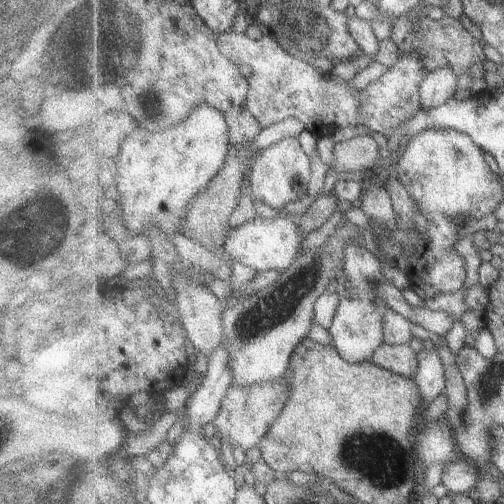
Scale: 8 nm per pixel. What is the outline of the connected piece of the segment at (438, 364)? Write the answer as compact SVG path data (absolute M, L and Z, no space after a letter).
M438 348L422 349L419 352L420 372L414 376L424 404L434 405L440 394L446 392L446 374L444 362Z

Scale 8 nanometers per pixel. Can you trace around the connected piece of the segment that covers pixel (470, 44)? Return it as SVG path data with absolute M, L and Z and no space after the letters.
M402 15L400 20L394 25L393 35L391 39L398 44L400 48L400 57L408 56L408 54L416 54L420 52L420 56L424 56L427 61L428 68L432 73L438 68L450 68L454 70L458 76L462 74L472 74L472 85L469 87L474 94L482 93L490 90L488 82L486 82L486 64L488 56L486 50L482 46L482 41L478 40L460 18L453 18L448 15L440 20L432 20L428 16L420 18L420 24L412 24L408 16Z

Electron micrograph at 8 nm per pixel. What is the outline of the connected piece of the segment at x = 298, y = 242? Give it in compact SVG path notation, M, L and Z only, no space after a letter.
M278 215L274 218L258 216L229 231L223 248L234 261L254 268L257 273L272 270L287 271L296 260L299 260L299 256L307 252L306 234L300 221L292 222Z

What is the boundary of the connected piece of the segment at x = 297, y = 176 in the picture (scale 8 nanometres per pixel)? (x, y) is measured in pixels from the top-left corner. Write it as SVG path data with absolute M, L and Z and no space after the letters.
M287 137L260 149L252 160L249 194L276 211L297 200L307 202L307 188L312 176L312 158L299 137Z

